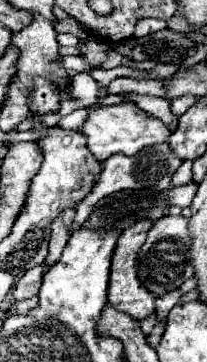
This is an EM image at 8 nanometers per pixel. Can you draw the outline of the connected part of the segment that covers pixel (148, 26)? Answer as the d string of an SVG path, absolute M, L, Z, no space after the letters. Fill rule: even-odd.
M143 18L141 22L137 22L137 28L135 28L135 36L141 38L141 36L147 36L147 34L153 34L157 30L163 30L167 28L167 22L165 20L155 20L155 18Z

